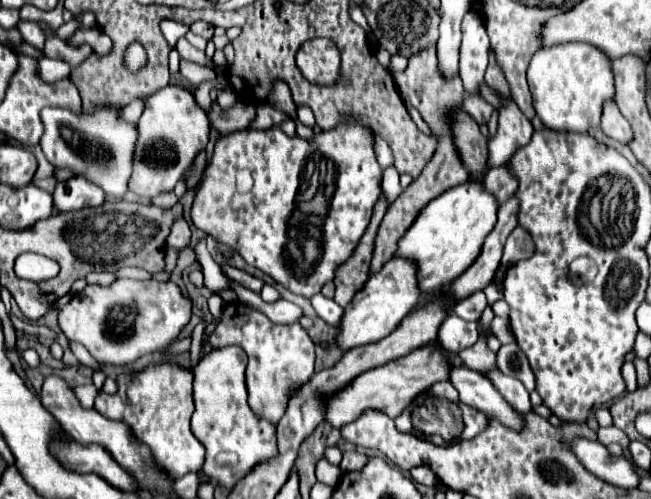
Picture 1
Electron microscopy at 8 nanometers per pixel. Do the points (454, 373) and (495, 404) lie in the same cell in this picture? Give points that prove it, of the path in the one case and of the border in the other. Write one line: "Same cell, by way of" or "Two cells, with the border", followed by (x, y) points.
Same cell, by way of (480, 381)

